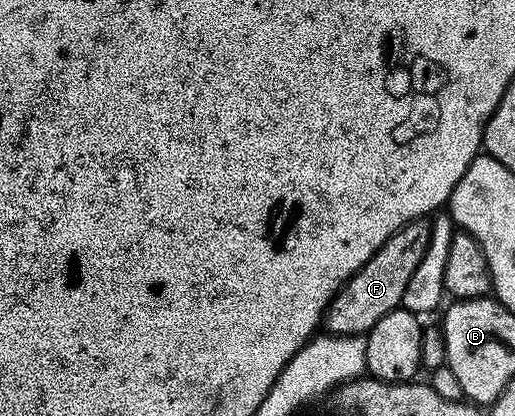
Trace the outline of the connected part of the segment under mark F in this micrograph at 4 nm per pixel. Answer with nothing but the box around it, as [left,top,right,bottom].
[324,218,430,336]

